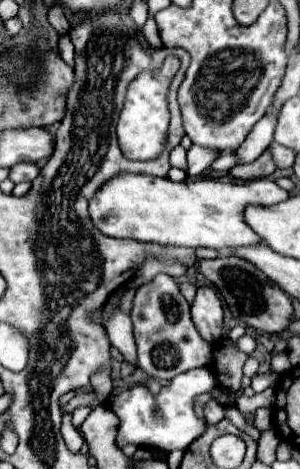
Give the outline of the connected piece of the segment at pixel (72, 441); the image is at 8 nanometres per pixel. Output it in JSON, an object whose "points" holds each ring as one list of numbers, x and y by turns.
{"points":[[64,413,60,432,62,437,64,437,64,441,66,441,66,445,70,445,70,449,78,451,78,449,82,447,84,437,82,437,82,433,80,433,80,431,78,431,78,429,72,425,72,413]]}

